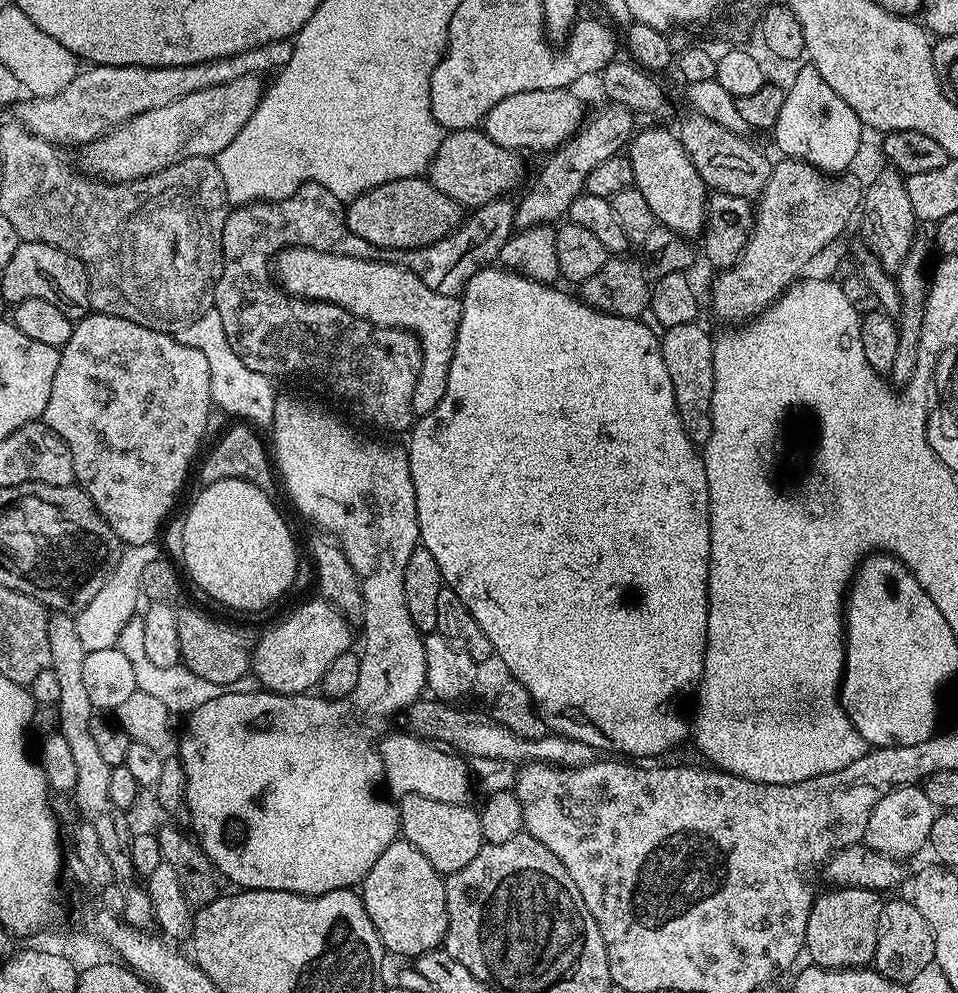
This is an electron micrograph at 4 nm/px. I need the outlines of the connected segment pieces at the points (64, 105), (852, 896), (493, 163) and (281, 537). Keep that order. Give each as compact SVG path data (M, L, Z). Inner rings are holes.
M281 42L194 66L88 66L85 72L84 69L77 71L70 86L66 86L66 90L58 90L58 94L21 99L14 108L15 119L30 134L51 140L57 146L64 145L64 142L78 142L77 145L82 146L117 124L144 114L146 110L158 110L158 106L178 102L178 98L186 98L186 94L222 86L226 82L234 82L234 78L256 76L260 72L275 73L287 64L290 57L291 43Z
M837 888L825 896L815 897L810 918L806 922L804 948L813 965L817 968L841 970L863 968L871 965L876 958L880 915L885 901L881 893L871 888Z
M479 127L458 128L449 131L438 146L431 164L428 165L427 179L442 194L454 198L468 210L475 210L492 200L507 197L520 184L524 176L521 153L511 148L498 146Z
M242 478L219 480L199 490L184 516L184 533L180 536L184 543L184 564L193 582L210 599L240 612L260 612L270 607L296 580L296 540L279 510L272 505L273 497Z

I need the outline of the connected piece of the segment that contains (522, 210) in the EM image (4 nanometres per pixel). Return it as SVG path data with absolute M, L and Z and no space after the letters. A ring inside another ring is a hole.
M609 103L607 107L597 116L589 115L577 132L545 159L549 160L545 162L544 169L537 174L532 189L516 204L517 229L536 228L539 224L551 225L567 217L570 202L574 202L574 198L578 198L581 192L585 191L590 170L606 162L606 158L619 156L625 151L626 145L634 135L634 113L621 104Z

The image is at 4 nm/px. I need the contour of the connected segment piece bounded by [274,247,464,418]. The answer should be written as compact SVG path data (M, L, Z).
M293 247L280 252L274 260L277 273L284 275L282 284L289 293L303 294L308 298L319 298L330 304L342 306L350 314L362 316L379 328L402 328L411 332L420 341L421 370L414 386L412 415L419 418L430 414L442 398L446 388L446 378L452 361L452 351L456 345L456 331L460 325L460 315L464 309L459 295L447 296L430 290L409 268L394 264L387 259L365 258L363 256L345 256L334 252L322 252L316 248Z

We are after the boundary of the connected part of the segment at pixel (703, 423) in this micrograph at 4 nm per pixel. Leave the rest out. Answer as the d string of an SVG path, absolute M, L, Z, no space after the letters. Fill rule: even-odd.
M700 322L665 328L660 336L662 362L666 362L666 374L670 374L670 382L674 386L674 402L680 421L688 431L689 438L700 446L710 438L712 429L713 343L713 333L708 333Z

